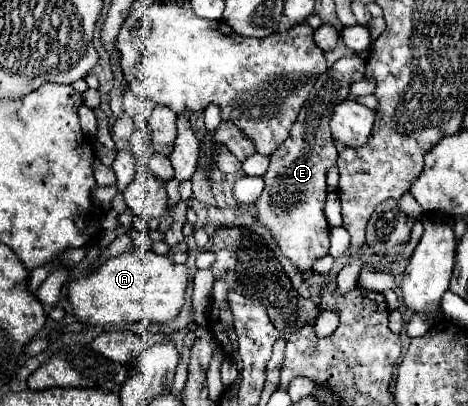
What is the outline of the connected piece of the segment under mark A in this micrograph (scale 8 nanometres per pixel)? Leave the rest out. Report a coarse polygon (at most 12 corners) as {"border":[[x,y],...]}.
{"border":[[133,248],[69,284],[91,326],[167,324],[189,272]]}

